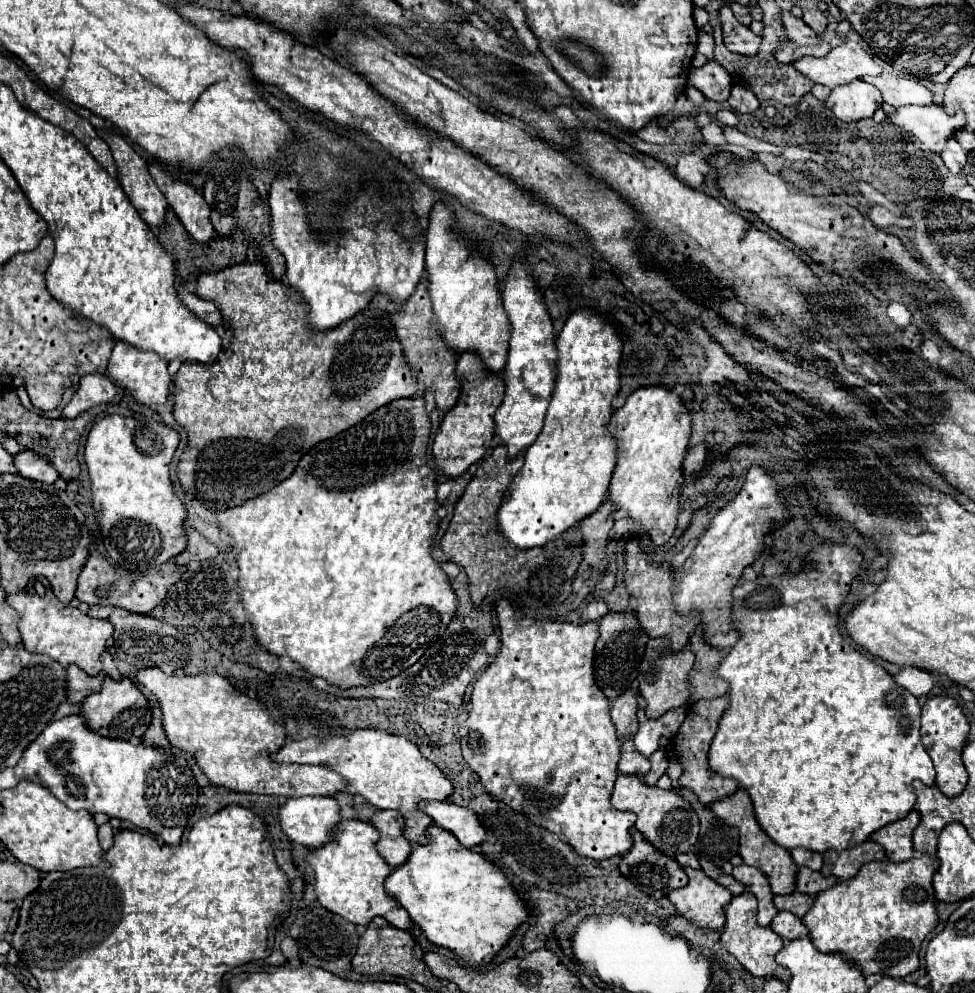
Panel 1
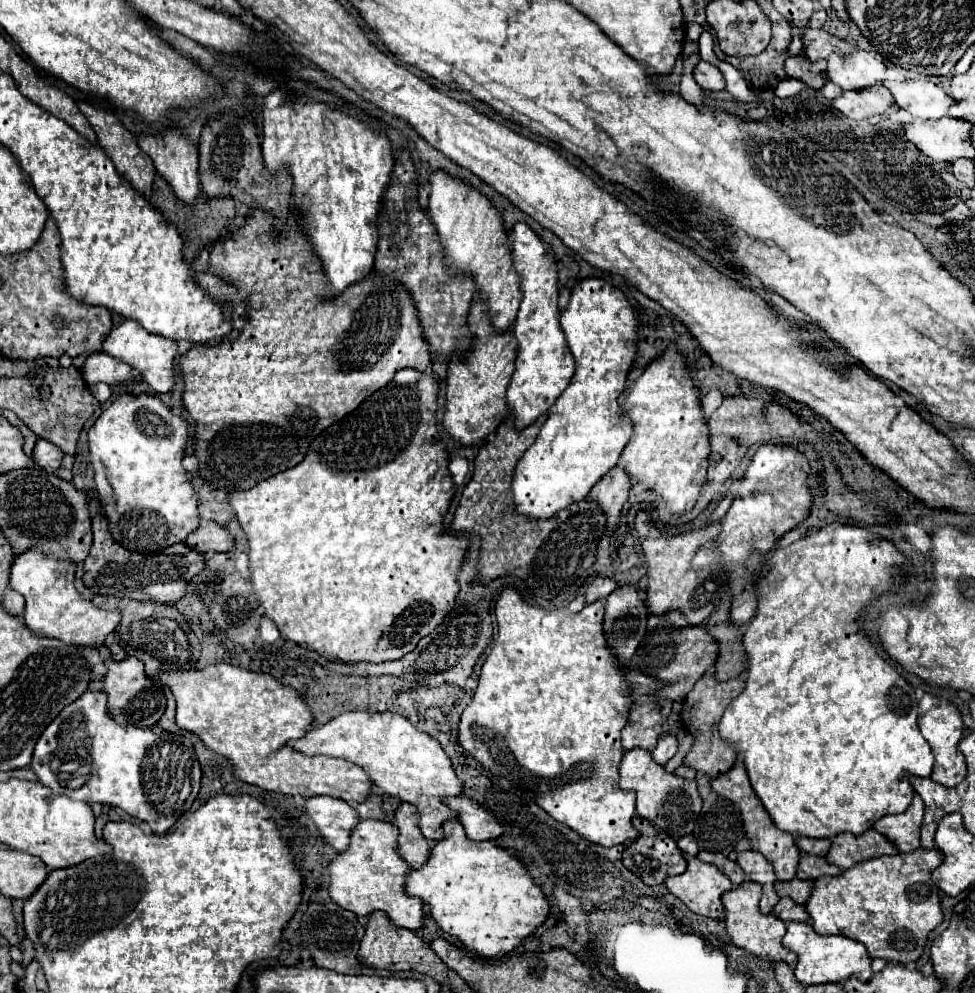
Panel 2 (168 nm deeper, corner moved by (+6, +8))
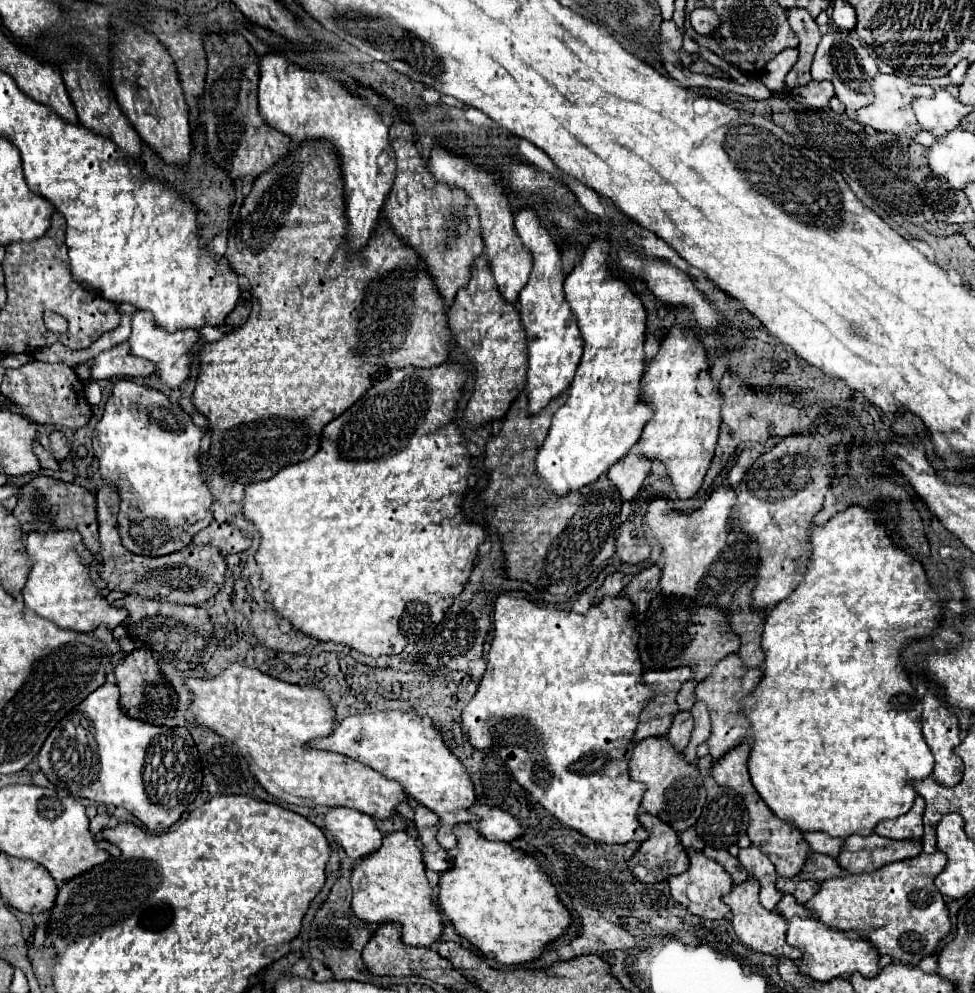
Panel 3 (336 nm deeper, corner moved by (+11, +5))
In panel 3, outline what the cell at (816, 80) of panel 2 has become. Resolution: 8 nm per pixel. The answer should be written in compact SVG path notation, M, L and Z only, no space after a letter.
M821 80L821 82L809 82L805 86L797 86L791 90L791 98L799 104L805 104L809 108L821 108L821 106L827 106L829 98L835 96L833 92L833 84L829 80Z

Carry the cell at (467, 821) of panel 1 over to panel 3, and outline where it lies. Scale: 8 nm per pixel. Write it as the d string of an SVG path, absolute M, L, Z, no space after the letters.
M475 804L471 808L471 812L479 816L477 832L481 836L485 836L487 840L511 842L517 836L521 836L521 826L517 824L517 820L513 820L513 816L509 816L507 812L503 812L499 808L489 808L489 806Z

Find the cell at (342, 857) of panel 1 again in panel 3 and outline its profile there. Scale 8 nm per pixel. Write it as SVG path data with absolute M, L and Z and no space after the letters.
M389 832L383 836L381 846L363 856L351 870L353 900L351 910L363 922L399 922L401 940L407 946L431 946L437 942L443 926L439 908L431 902L431 884L425 878L421 864L421 850L407 832Z

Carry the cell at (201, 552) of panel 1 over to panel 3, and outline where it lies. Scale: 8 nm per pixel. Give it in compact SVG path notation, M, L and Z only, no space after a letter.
M211 522L207 528L203 528L201 532L195 534L193 544L197 546L215 546L219 552L223 552L223 556L227 554L235 554L235 552L243 552L251 546L251 538L241 534L235 526L231 524L219 524L219 522Z

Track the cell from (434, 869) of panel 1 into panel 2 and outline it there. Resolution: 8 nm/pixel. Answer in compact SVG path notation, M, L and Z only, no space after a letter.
M458 819L446 821L444 833L446 833L446 839L432 845L428 863L422 869L414 869L408 875L406 893L420 897L428 913L440 925L440 929L458 937L470 951L476 951L484 957L504 957L548 919L550 903L542 893L542 889L532 881L522 861L506 853L504 849L500 849L494 841L486 841L486 843L470 841L464 835L462 823Z

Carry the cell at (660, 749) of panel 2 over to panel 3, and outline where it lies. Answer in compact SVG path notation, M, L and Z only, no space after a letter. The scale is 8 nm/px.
M677 712L675 720L671 724L671 730L667 732L667 740L673 744L673 748L677 752L685 752L689 736L691 736L691 730L693 730L691 712Z

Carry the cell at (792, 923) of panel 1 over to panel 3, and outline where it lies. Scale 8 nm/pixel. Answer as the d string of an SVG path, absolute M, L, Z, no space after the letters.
M785 894L785 896L781 898L781 902L777 904L775 912L781 914L785 920L791 920L793 916L799 916L799 918L811 918L811 912L807 912L805 906L797 904L797 900L795 900L791 894Z

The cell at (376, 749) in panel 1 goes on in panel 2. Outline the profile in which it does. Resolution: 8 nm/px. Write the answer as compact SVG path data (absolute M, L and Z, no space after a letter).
M348 711L338 715L330 723L308 731L306 737L290 741L290 745L304 755L342 757L360 765L370 775L376 787L418 807L420 829L430 841L440 841L444 837L444 821L456 817L456 813L442 803L442 797L456 797L462 793L462 781L456 777L450 757L434 737L418 731L402 715Z

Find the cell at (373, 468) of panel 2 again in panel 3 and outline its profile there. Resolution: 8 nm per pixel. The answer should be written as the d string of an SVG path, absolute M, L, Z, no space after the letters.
M441 364L437 368L405 368L405 370L391 370L383 380L371 386L361 400L357 400L347 412L339 418L329 422L323 428L321 444L315 456L303 460L299 464L287 466L277 476L245 486L243 498L243 516L251 522L257 532L261 534L261 544L255 554L255 562L261 570L261 580L269 584L267 594L279 618L287 620L295 632L315 638L319 642L335 642L345 644L365 656L385 656L385 654L399 654L405 646L415 644L425 634L429 634L445 616L453 598L463 590L473 560L477 554L477 546L485 540L485 530L475 524L467 524L461 514L461 502L467 492L467 478L469 478L469 454L461 446L461 432L455 424L455 404L461 396L461 388L465 384L463 368L457 364Z

